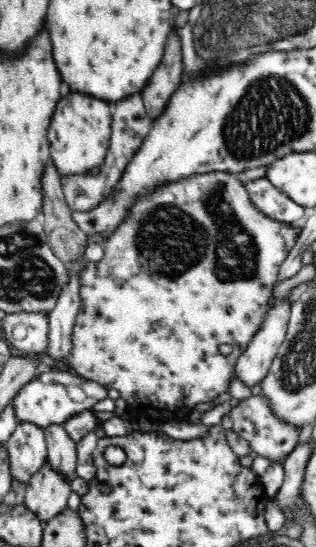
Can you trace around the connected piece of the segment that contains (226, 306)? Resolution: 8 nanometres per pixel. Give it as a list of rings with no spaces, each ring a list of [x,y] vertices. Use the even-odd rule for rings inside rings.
[[[211,172],[206,174],[192,175],[192,177],[184,177],[179,179],[177,182],[169,183],[168,185],[163,185],[157,187],[153,192],[149,194],[144,194],[140,196],[127,211],[126,217],[121,221],[120,227],[116,227],[116,231],[107,237],[106,245],[104,245],[104,256],[100,261],[92,262],[88,261],[86,267],[80,271],[80,307],[75,319],[75,324],[73,327],[73,332],[71,333],[72,347],[70,353],[66,357],[66,367],[71,370],[73,373],[80,375],[84,379],[90,379],[96,383],[104,386],[107,390],[116,389],[120,392],[120,397],[127,403],[127,409],[129,411],[129,417],[135,418],[132,414],[135,409],[145,410],[142,419],[159,419],[166,420],[171,419],[171,417],[179,416],[185,418],[188,413],[190,413],[195,405],[198,403],[208,403],[213,401],[213,399],[220,395],[221,393],[227,392],[227,385],[232,375],[235,374],[235,365],[238,357],[242,355],[243,351],[248,347],[249,341],[252,339],[252,336],[256,333],[257,329],[260,329],[262,325],[264,314],[270,309],[272,303],[270,295],[272,293],[272,288],[276,278],[278,277],[278,271],[280,271],[280,265],[282,261],[288,257],[288,253],[294,249],[294,246],[297,243],[299,236],[296,234],[295,225],[287,225],[286,223],[281,223],[268,216],[262,214],[258,208],[252,203],[250,199],[250,194],[247,192],[247,189],[244,187],[244,184],[240,179],[238,179],[236,174],[230,174],[226,172]],[[220,345],[230,345],[232,347],[232,352],[229,355],[222,355],[218,350]]]

